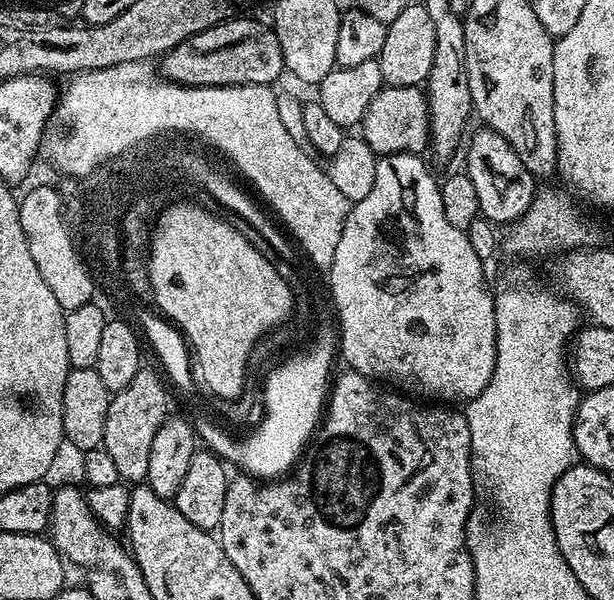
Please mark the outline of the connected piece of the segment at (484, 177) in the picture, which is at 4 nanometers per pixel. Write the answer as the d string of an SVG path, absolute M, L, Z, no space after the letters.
M481 126L478 129L473 137L472 135L468 137L467 147L464 149L466 152L463 172L475 186L480 215L497 226L512 225L524 216L535 199L535 191L533 192L535 177L525 169L522 153L513 148L511 142L507 142L507 138L503 138L492 128Z

